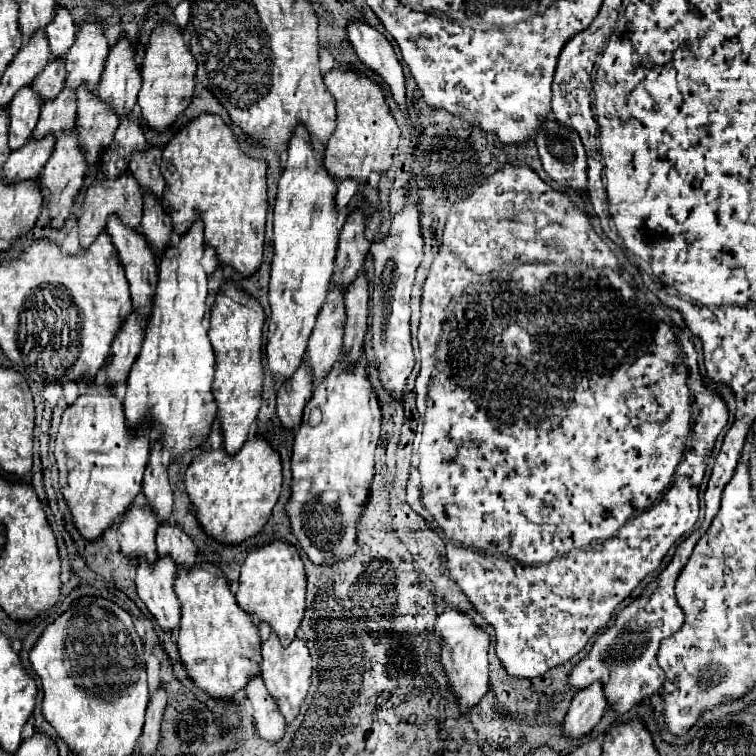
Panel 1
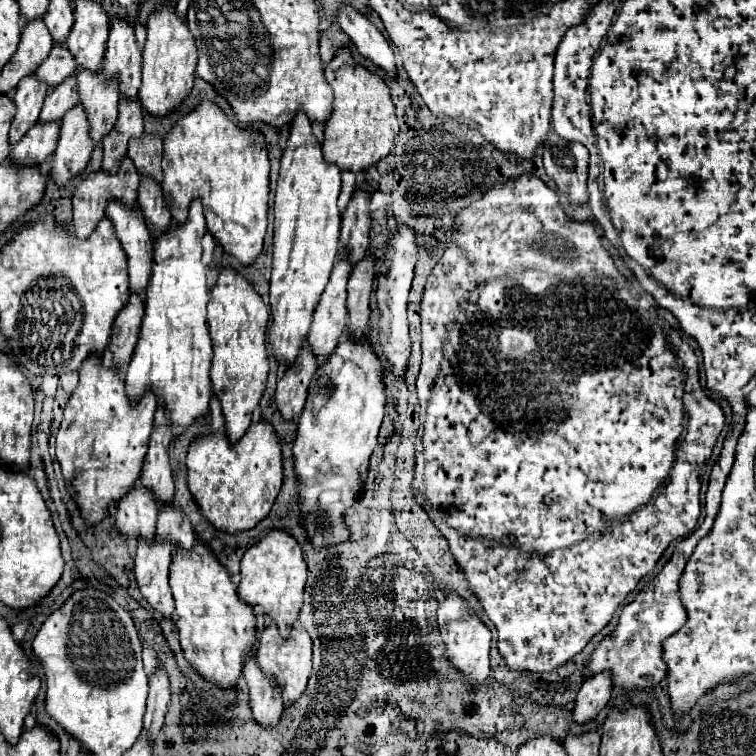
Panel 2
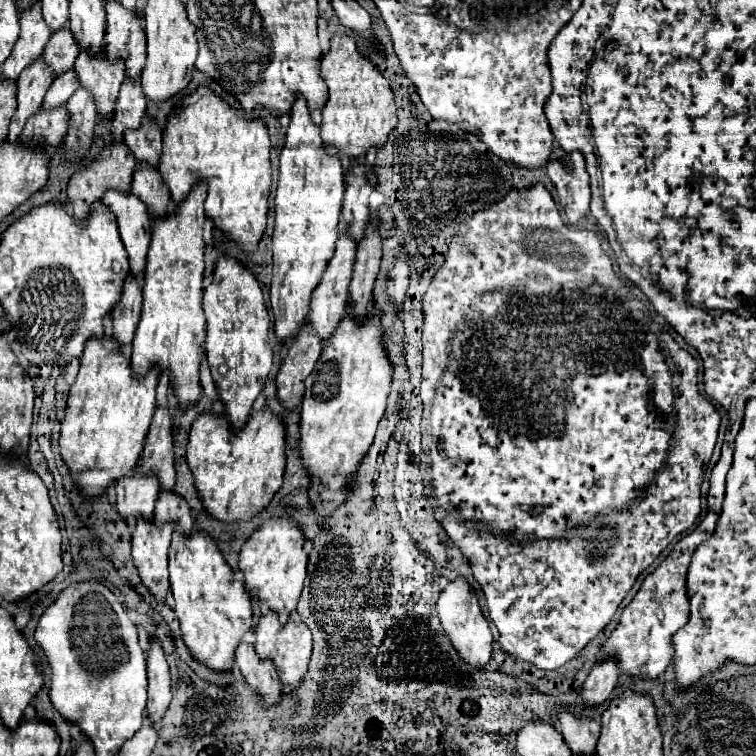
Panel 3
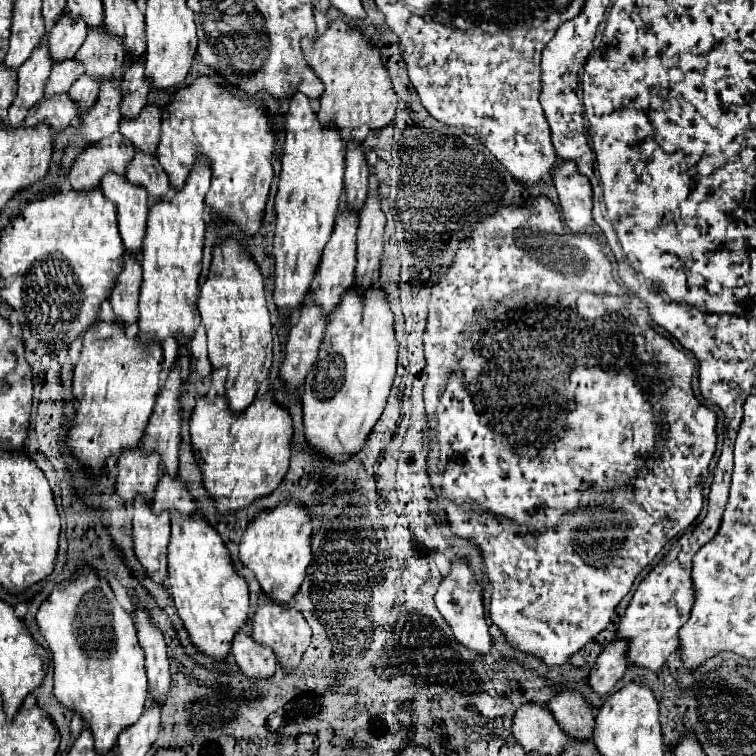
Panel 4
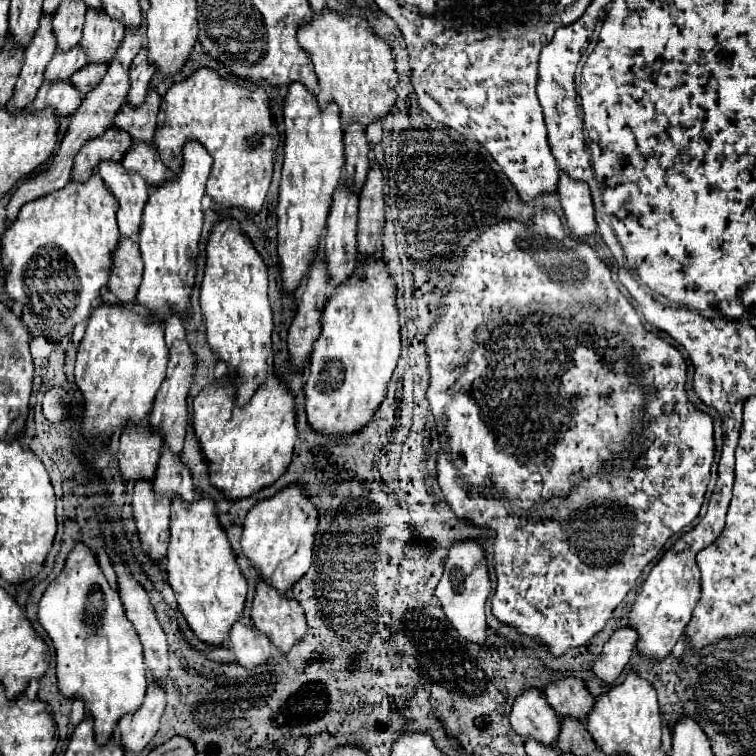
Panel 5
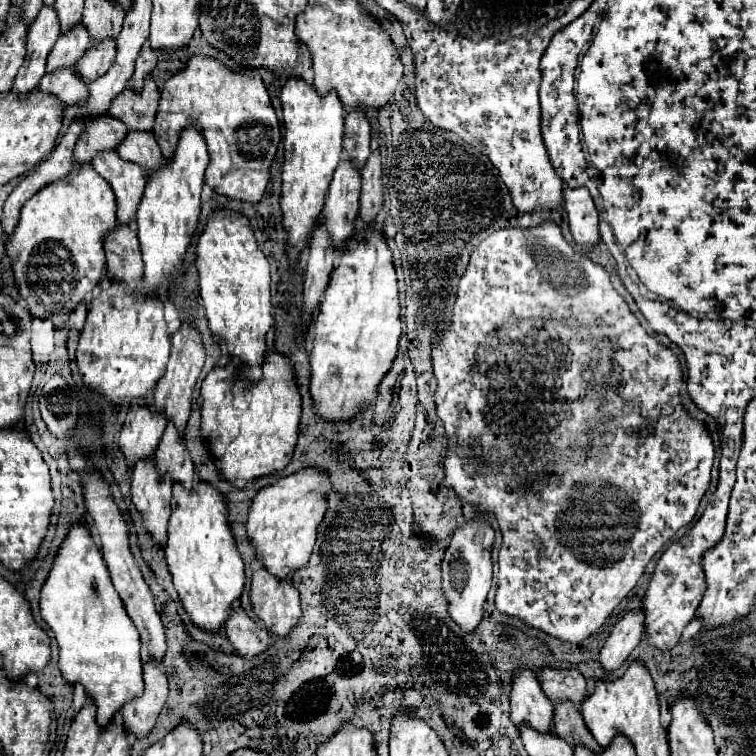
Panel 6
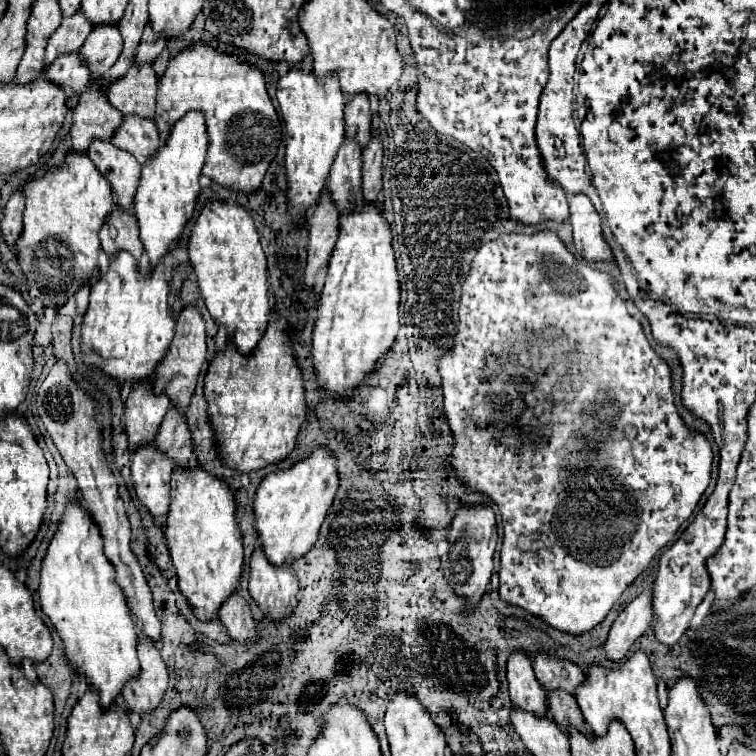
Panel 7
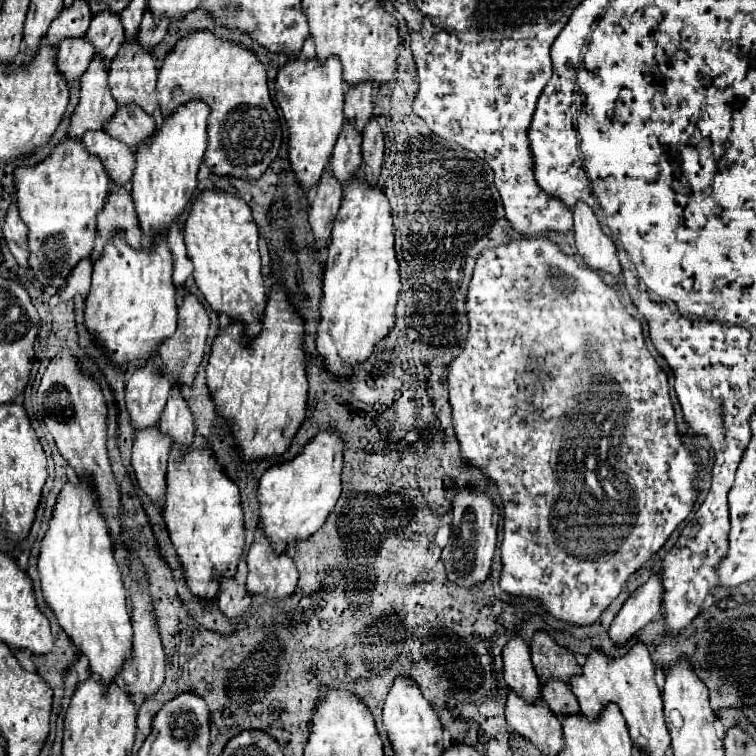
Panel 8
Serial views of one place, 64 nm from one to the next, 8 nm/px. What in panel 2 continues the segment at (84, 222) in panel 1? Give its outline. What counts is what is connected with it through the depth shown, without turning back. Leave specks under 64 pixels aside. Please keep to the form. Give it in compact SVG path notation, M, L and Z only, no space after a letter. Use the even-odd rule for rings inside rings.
M122 158L118 164L118 172L110 174L106 170L96 170L92 174L86 174L74 188L72 194L72 214L74 214L74 232L78 238L88 238L88 234L96 228L98 218L102 218L106 214L106 200L108 198L118 198L122 200L126 206L134 208L136 206L136 188L140 182L140 174L138 170L134 170L134 162L130 162L130 158Z

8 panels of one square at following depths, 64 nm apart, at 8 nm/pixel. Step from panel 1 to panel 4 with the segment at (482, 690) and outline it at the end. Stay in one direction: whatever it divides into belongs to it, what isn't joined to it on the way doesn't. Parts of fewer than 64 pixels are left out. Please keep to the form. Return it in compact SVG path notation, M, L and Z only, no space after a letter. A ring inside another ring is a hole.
M454 558L450 564L448 574L442 578L440 588L434 596L436 606L440 610L440 614L446 618L446 622L450 624L456 640L464 646L468 646L470 650L478 652L478 654L486 654L490 650L490 634L488 634L488 624L484 618L484 588L478 584L474 570L468 562L462 562L462 558Z

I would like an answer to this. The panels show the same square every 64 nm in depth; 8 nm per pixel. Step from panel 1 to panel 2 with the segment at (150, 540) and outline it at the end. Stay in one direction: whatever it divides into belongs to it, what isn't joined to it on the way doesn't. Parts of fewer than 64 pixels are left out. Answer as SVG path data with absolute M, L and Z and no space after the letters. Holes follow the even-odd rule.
M136 484L118 502L116 510L118 530L126 538L142 536L146 540L152 540L156 532L156 512L158 502L154 502L154 494L150 494L150 490L142 490L142 486Z

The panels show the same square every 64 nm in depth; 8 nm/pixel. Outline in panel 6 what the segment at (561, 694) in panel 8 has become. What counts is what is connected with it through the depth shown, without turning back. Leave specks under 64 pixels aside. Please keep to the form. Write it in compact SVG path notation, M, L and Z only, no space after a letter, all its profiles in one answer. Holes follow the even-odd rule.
M570 700L558 702L554 706L554 732L560 738L564 738L570 746L584 744L584 746L588 746L594 752L600 750L598 742L594 740L594 736L590 734L588 726L584 724L580 710Z

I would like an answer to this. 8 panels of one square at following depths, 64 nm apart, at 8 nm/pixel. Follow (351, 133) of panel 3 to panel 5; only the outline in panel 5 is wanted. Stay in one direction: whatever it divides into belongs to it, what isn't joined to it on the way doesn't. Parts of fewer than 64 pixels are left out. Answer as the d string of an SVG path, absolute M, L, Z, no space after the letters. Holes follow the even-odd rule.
M322 10L304 20L296 34L300 46L310 54L318 78L318 104L324 108L328 102L336 102L342 114L344 126L350 122L370 124L372 118L388 114L396 102L396 60L390 46L374 34L370 22L358 16Z

